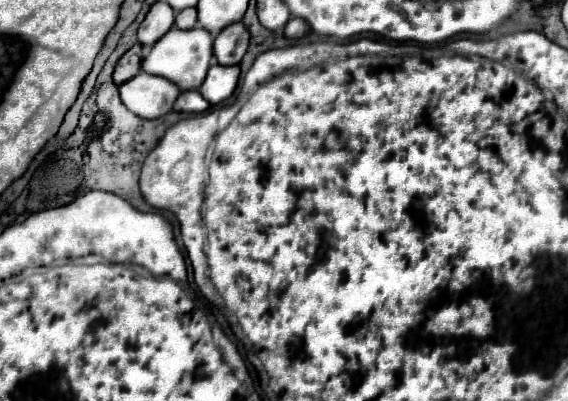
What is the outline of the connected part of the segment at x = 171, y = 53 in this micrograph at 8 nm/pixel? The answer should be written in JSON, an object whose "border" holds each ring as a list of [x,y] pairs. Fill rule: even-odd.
{"border":[[[174,26],[168,34],[162,36],[162,40],[158,40],[150,48],[150,54],[142,60],[142,70],[152,76],[162,76],[166,80],[174,80],[174,84],[178,84],[178,88],[182,92],[198,90],[212,64],[212,42],[214,42],[214,36],[210,32],[206,32],[204,28],[180,30]]]}

